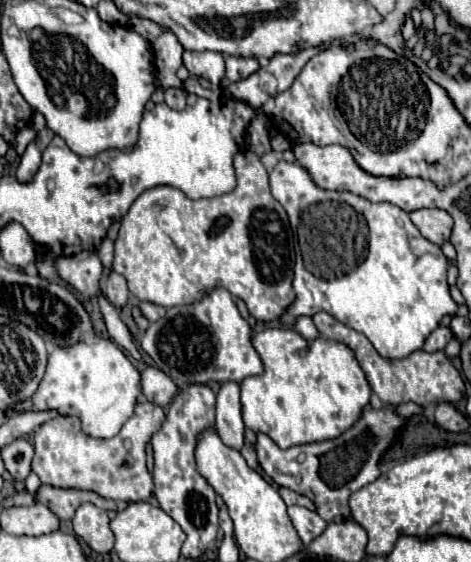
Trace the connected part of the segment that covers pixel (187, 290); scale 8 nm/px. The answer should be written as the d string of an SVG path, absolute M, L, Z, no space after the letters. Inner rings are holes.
M237 151L233 167L237 175L237 187L231 193L219 197L193 201L175 187L153 187L135 199L129 213L121 219L121 229L115 239L113 269L127 279L129 291L137 299L169 309L199 301L205 291L213 287L225 287L233 297L245 301L251 317L263 323L277 321L295 301L291 287L295 241L287 213L281 203L271 197L269 175L253 151Z

